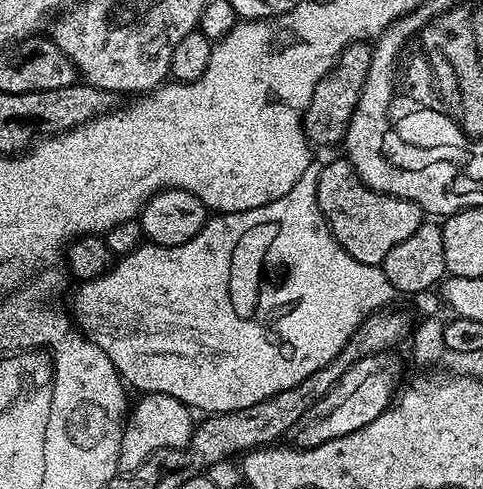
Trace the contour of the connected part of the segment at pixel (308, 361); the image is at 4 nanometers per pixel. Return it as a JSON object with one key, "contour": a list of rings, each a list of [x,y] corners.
{"contour":[[[313,161],[309,165],[309,169],[305,169],[305,173],[301,173],[301,181],[297,181],[297,185],[293,185],[293,189],[289,189],[289,193],[285,193],[285,197],[277,197],[277,201],[269,201],[269,205],[261,205],[257,209],[249,209],[241,213],[229,213],[228,215],[222,213],[216,214],[214,217],[208,218],[207,224],[199,230],[197,237],[185,241],[185,245],[177,245],[176,247],[140,245],[135,251],[122,256],[118,262],[109,266],[103,275],[97,276],[96,279],[91,279],[87,282],[80,282],[78,284],[79,292],[75,295],[75,311],[73,310],[74,326],[78,327],[88,339],[92,339],[100,347],[109,357],[109,361],[113,361],[113,365],[119,371],[120,379],[123,380],[128,388],[134,389],[136,387],[136,392],[139,393],[156,391],[157,393],[165,393],[169,397],[177,397],[177,401],[181,401],[186,407],[192,408],[196,412],[222,413],[225,411],[236,411],[237,409],[249,409],[249,405],[257,405],[257,401],[265,401],[269,397],[281,393],[281,389],[293,389],[293,385],[297,385],[297,381],[305,381],[305,377],[309,377],[309,373],[317,373],[317,369],[321,369],[321,365],[329,365],[329,361],[333,361],[337,357],[337,353],[341,353],[345,341],[349,341],[349,337],[353,337],[353,333],[367,320],[367,316],[373,314],[374,311],[386,308],[390,304],[387,302],[390,301],[391,295],[394,296],[396,294],[395,286],[391,284],[389,277],[385,277],[382,266],[374,267],[373,265],[365,265],[361,261],[349,257],[349,253],[345,253],[345,249],[333,237],[331,226],[328,225],[327,218],[321,213],[319,202],[317,201],[319,168],[320,164]]]}

